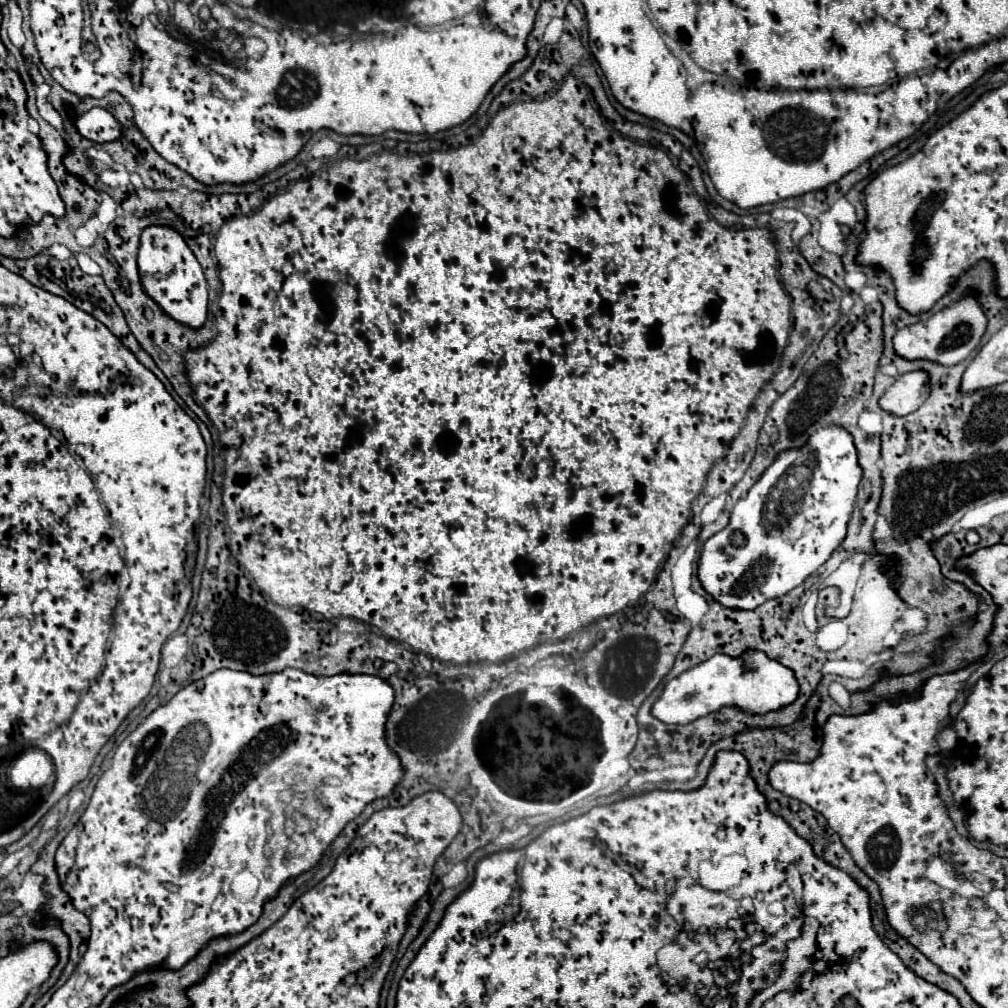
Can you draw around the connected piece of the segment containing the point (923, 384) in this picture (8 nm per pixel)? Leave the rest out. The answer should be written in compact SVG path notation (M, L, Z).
M911 371L901 375L879 399L879 405L883 411L903 417L913 413L929 395L929 381L927 373L923 371Z

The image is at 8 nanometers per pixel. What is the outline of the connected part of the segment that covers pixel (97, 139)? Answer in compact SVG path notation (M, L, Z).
M67 107L67 117L73 121L75 129L93 143L111 143L123 133L119 121L109 111L103 111L99 107L93 107L91 111L81 115L77 115L73 107Z

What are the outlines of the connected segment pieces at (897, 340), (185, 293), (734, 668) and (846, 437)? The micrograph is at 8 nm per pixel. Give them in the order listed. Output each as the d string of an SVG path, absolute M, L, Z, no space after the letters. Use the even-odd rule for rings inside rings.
M965 297L953 303L951 307L931 315L925 321L899 329L893 337L893 349L895 349L895 355L909 361L927 359L939 365L957 365L963 359L967 359L967 355L979 345L979 339L985 333L985 327L987 327L987 317L981 305L973 297Z
M147 227L141 233L137 267L143 291L177 323L201 329L207 319L207 281L199 261L183 241L183 237L169 227Z
M747 651L743 659L733 659L729 655L713 655L697 667L687 669L679 677L669 679L661 697L653 703L651 715L669 725L685 725L727 705L743 707L743 711L747 713L767 713L793 703L797 699L797 693L799 685L793 677L793 671L769 659L761 651Z
M825 427L825 429L819 429L815 431L811 437L809 437L809 443L801 449L789 449L789 451L783 451L777 455L775 463L763 473L763 477L749 489L747 495L743 495L735 509L731 511L731 521L725 529L721 529L719 533L715 533L713 537L709 537L703 545L703 551L701 551L701 557L699 557L699 567L697 567L697 577L703 585L703 589L723 607L727 609L737 609L737 611L751 611L751 609L757 609L759 605L763 605L765 601L769 599L777 599L777 597L783 597L785 593L789 593L791 589L795 589L797 585L801 585L811 573L815 573L829 557L831 553L841 545L841 541L845 539L845 529L847 529L847 523L849 523L849 517L851 517L851 511L853 511L853 503L855 503L855 495L857 495L857 485L861 481L861 467L857 465L857 451L853 447L853 441L851 441L851 435L843 429L843 427Z

